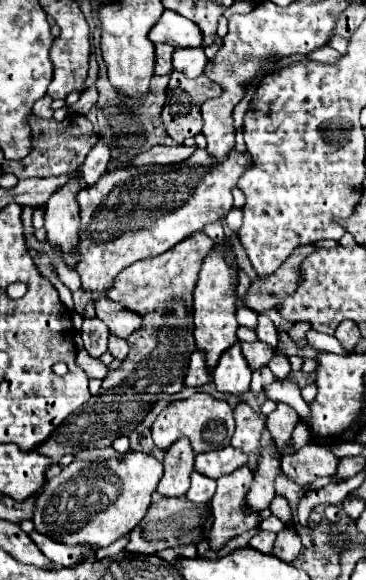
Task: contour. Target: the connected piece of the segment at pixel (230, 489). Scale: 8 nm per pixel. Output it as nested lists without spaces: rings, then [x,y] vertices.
[[[242,466],[236,472],[218,480],[216,494],[210,502],[214,526],[208,538],[212,542],[212,548],[224,546],[234,536],[252,530],[260,524],[260,514],[248,512],[248,504],[244,504],[248,484],[252,484],[252,470],[248,466]]]

